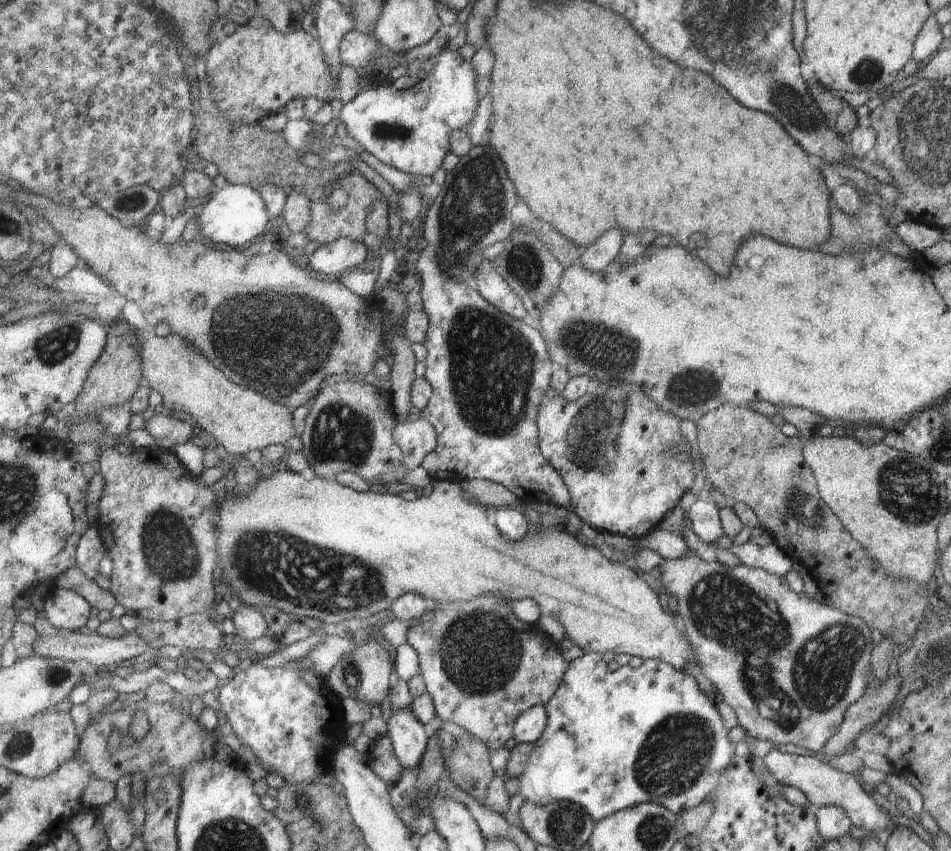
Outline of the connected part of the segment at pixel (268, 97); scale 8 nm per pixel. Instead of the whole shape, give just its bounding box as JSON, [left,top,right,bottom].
[205,14,338,125]

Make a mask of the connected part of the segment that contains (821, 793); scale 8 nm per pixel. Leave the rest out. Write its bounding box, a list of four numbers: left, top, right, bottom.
[762,748,896,834]

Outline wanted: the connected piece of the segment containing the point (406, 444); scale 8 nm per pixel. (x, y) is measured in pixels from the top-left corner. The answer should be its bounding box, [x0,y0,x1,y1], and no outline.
[395,415,440,481]

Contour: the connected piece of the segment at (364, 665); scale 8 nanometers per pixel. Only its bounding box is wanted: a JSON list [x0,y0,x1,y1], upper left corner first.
[326,635,393,705]

